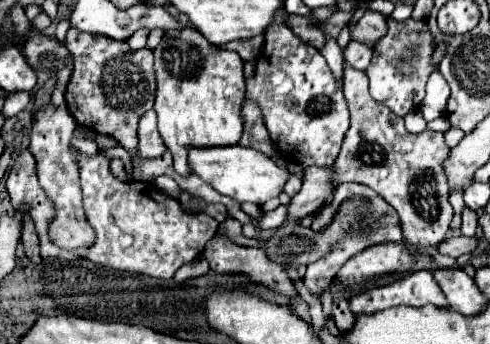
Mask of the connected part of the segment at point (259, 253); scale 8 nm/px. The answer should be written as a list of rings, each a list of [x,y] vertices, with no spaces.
[[[215,236],[207,242],[207,248],[203,250],[203,256],[207,258],[209,266],[213,272],[217,274],[245,274],[249,276],[255,284],[263,284],[265,288],[269,288],[271,292],[277,292],[277,294],[283,294],[287,298],[295,298],[299,292],[293,284],[293,280],[289,278],[287,270],[281,266],[281,264],[275,264],[271,260],[267,260],[263,256],[263,250],[261,248],[241,248],[237,244],[233,244],[227,236]]]

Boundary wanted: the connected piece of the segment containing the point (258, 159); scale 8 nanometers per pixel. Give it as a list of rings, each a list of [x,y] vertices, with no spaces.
[[[223,146],[223,148],[191,148],[189,152],[191,172],[201,176],[211,184],[219,194],[235,198],[237,202],[253,202],[263,206],[267,200],[277,198],[283,192],[285,182],[289,180],[289,170],[277,166],[269,156],[253,148],[241,146]]]

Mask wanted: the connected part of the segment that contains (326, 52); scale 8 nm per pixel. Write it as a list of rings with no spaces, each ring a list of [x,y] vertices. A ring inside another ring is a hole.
[[[325,36],[325,44],[323,44],[323,48],[319,48],[319,52],[321,52],[323,58],[327,60],[327,64],[329,64],[329,68],[335,72],[335,76],[343,76],[343,52],[341,52],[341,48],[337,46],[335,38]]]

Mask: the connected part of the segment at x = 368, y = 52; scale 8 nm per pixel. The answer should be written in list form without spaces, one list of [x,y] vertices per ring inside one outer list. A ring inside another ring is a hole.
[[[349,42],[349,46],[345,48],[345,60],[353,66],[353,68],[359,68],[359,70],[365,70],[371,62],[371,56],[373,56],[373,48],[363,44],[363,42]]]

